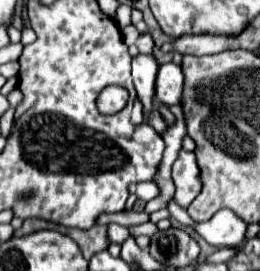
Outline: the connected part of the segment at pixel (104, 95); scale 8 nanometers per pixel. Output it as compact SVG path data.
M105 87L105 89L101 91L101 95L97 97L97 107L99 107L99 111L105 113L105 115L113 113L113 87Z

